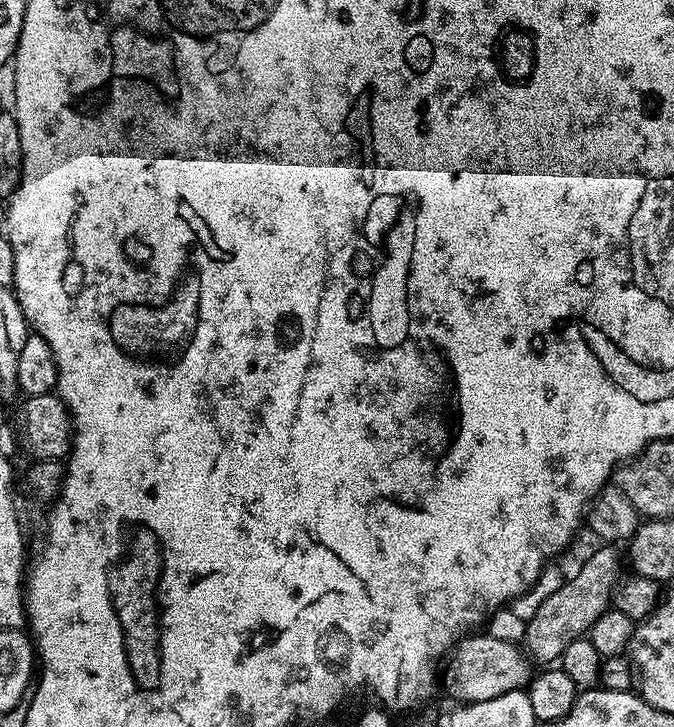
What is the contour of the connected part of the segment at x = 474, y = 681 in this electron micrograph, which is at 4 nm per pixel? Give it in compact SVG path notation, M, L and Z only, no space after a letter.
M489 634L476 635L465 635L455 645L447 661L448 669L445 672L443 669L442 684L448 687L449 694L457 696L460 702L478 703L506 694L507 691L523 689L530 680L529 657L515 643L499 641Z

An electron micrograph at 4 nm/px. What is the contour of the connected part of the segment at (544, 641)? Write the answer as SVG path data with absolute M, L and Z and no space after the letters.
M600 546L577 570L576 576L569 575L564 585L538 607L534 618L528 620L522 644L535 663L537 660L540 666L548 666L559 661L566 648L583 637L594 626L595 620L610 608L614 600L614 589L622 580L616 551L612 546Z

